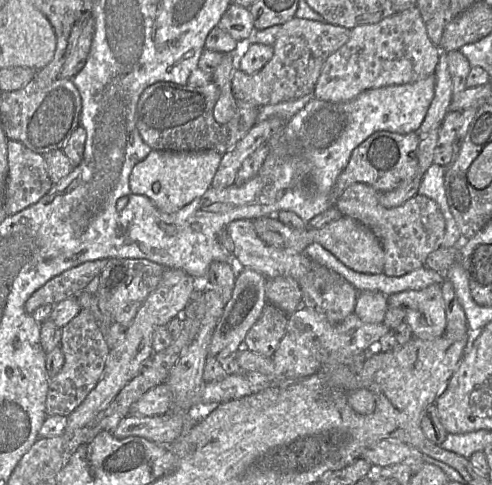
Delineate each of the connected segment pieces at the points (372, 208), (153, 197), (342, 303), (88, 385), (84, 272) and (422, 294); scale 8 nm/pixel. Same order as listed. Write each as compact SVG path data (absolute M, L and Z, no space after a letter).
M365 183L348 186L335 207L343 216L357 220L367 226L382 244L385 253L384 273L399 277L424 267L427 257L442 246L446 222L435 201L416 194L396 208L385 208L379 203L380 192Z
M215 150L151 151L137 163L129 178L133 194L148 197L164 213L173 213L204 194L210 187L223 154Z
M312 260L309 269L298 280L298 283L303 293L303 306L325 315L331 323L339 324L348 316L354 314L360 292L333 270Z
M86 309L62 327L60 348L65 360L60 370L49 381L46 413L68 417L96 386L104 370L109 346L93 314Z
M101 259L82 263L52 278L35 291L25 303L25 310L32 314L38 307L57 303L75 297L83 292L89 282L100 275L109 259Z
M441 284L391 294L388 306L405 310L404 323L409 325L414 337L434 339L445 333L446 312Z

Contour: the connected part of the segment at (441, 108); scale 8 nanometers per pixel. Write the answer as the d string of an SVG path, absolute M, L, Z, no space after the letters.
M440 52L439 61L433 75L435 76L434 98L419 128L420 134L423 135L439 129L446 114L450 111L449 106L452 101L453 87L448 69L447 53Z

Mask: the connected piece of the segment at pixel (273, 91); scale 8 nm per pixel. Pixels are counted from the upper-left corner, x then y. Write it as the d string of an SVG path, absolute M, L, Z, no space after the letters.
M293 17L281 25L274 44L273 57L258 72L247 74L235 68L232 75L232 90L238 101L256 106L278 104L300 98L314 92L322 68L328 57L346 44L350 30L326 21L313 21Z

